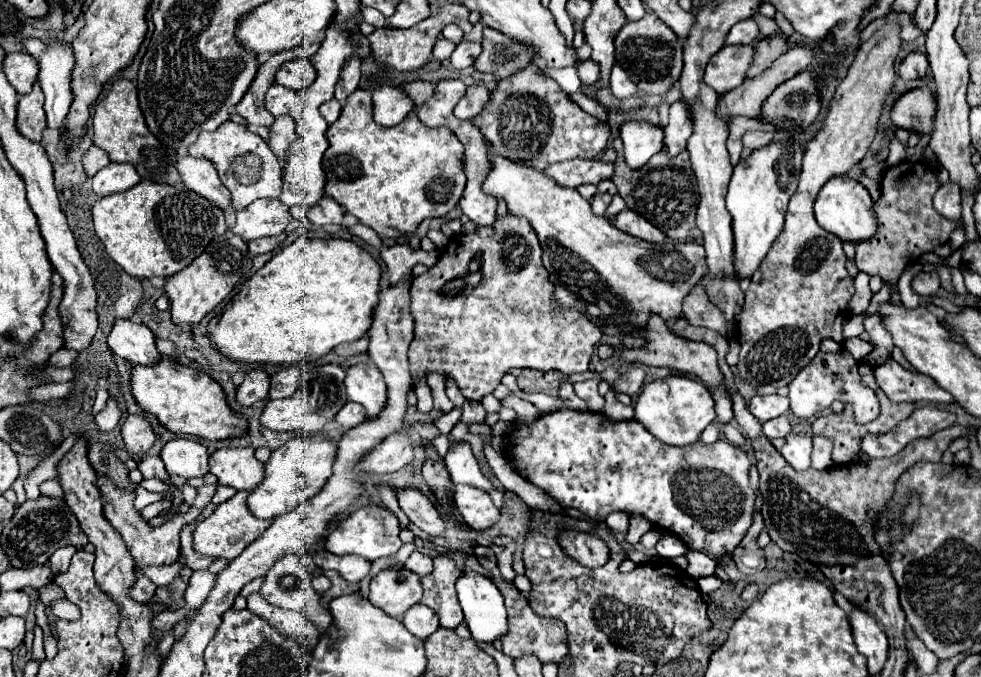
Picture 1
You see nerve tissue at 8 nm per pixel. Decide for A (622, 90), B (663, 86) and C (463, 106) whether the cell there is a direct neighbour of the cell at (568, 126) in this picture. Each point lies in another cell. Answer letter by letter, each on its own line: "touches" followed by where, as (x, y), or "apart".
A: apart
B: apart
C: touches (483, 106)

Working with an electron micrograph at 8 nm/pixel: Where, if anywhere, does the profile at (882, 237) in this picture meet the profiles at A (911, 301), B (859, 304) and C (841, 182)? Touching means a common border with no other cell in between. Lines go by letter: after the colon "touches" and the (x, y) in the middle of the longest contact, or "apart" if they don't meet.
A: touches (898, 291)
B: touches (865, 272)
C: touches (876, 226)

